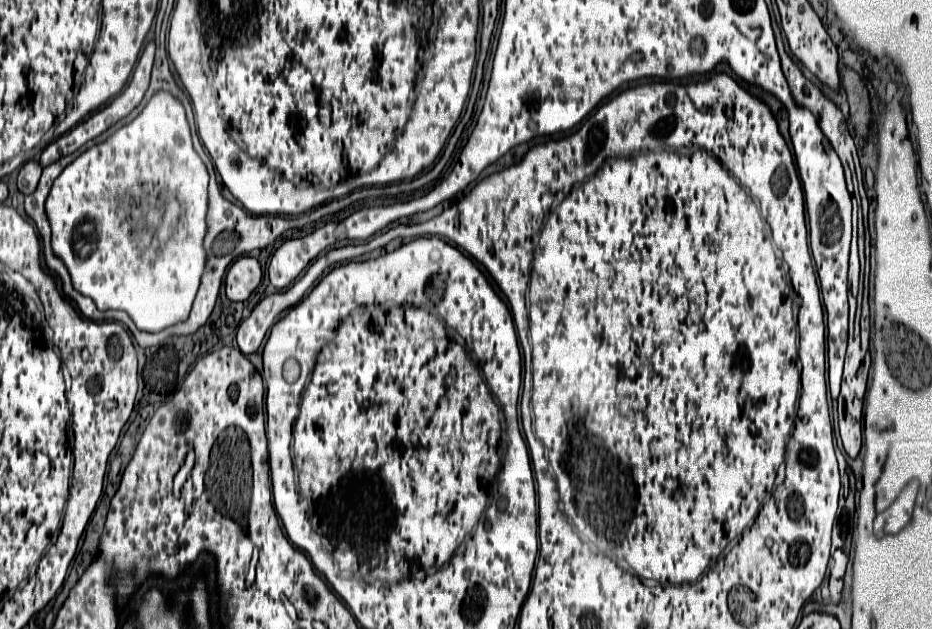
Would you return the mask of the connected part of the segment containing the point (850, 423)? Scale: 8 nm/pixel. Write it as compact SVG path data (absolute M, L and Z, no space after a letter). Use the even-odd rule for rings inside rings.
M842 419L840 421L840 437L848 457L856 459L862 447L862 419Z

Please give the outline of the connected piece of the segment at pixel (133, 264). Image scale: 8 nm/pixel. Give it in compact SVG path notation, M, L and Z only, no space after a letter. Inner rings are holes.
M156 93L148 105L142 109L142 113L130 121L128 125L120 127L112 137L108 137L106 141L90 147L88 151L84 151L82 155L78 155L62 173L60 177L54 181L50 195L46 199L46 213L52 225L52 249L54 253L66 263L70 275L72 275L72 283L74 287L82 293L88 295L90 299L94 299L96 307L100 311L106 309L122 309L126 311L132 321L142 329L142 331L162 331L168 325L174 325L178 321L184 321L190 313L192 301L196 297L196 291L200 286L200 277L204 271L204 261L206 261L206 253L202 249L202 239L206 233L206 203L208 203L208 171L202 163L202 159L198 157L198 153L194 151L192 139L190 139L190 127L184 115L184 107L182 103L172 97L170 93Z

